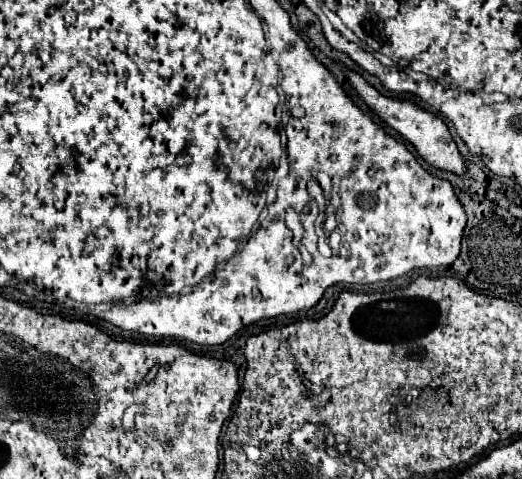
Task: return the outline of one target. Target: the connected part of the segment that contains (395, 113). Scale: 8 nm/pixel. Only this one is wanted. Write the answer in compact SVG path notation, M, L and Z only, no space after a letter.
M343 69L345 71L345 77L347 81L351 83L351 87L357 91L357 95L367 103L369 109L375 111L375 115L379 115L389 127L393 127L395 131L399 131L407 141L411 141L417 149L417 153L433 167L439 167L439 169L445 169L445 171L453 171L457 175L463 175L467 173L465 169L465 163L457 151L457 145L455 141L451 139L449 135L449 129L447 125L435 117L431 111L427 109L421 109L417 103L409 101L409 99L393 99L393 97L385 97L383 93L379 93L373 85L369 85L359 73L351 71L351 69Z

